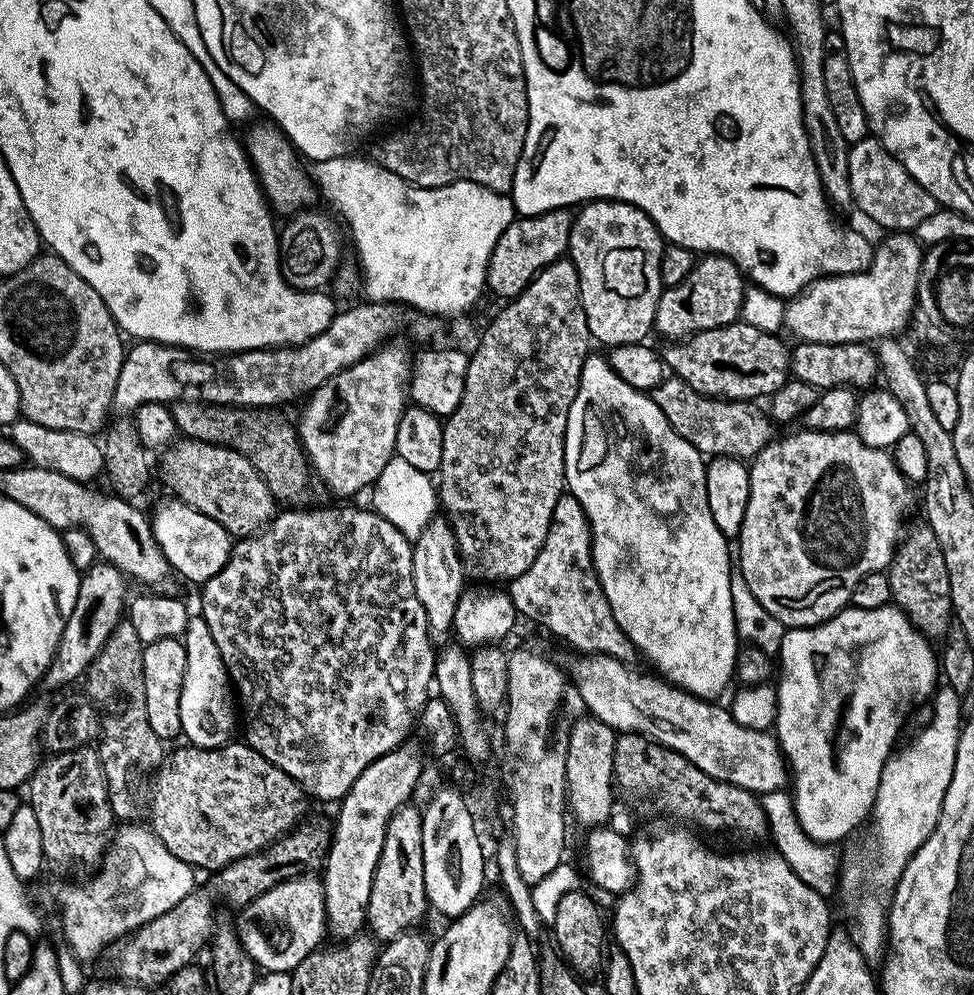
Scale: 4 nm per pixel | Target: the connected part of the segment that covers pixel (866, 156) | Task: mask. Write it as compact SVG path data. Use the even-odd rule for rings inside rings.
M869 138L851 145L848 150L850 158L850 190L853 205L868 220L873 220L883 230L894 232L912 232L920 222L934 214L938 205L936 199L926 191L914 178L880 145L879 140Z

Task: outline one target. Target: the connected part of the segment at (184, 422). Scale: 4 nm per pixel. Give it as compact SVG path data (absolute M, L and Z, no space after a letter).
M176 402L171 405L177 433L189 440L227 445L241 452L264 476L273 498L284 506L304 506L312 496L314 473L308 456L300 445L297 425L286 420L278 410L267 408L221 408L218 404Z

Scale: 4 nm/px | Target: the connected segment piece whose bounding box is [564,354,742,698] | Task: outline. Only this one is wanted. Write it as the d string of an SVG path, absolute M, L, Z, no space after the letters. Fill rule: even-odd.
M590 354L586 358L586 362L582 366L582 374L580 375L580 381L578 382L578 394L574 394L574 402L570 406L570 414L566 418L566 434L564 435L564 482L567 491L574 498L578 498L578 502L583 506L584 513L588 519L588 525L592 531L592 561L596 567L596 573L600 579L600 585L602 590L606 594L606 598L610 602L610 610L614 614L614 618L618 622L618 626L626 634L626 638L630 638L633 649L637 653L640 652L657 668L655 671L659 673L663 679L667 680L669 684L676 685L677 688L683 688L684 691L692 693L693 696L701 698L716 698L716 695L727 686L728 683L733 683L736 675L736 658L740 654L742 647L742 640L737 636L736 624L734 616L734 603L731 602L731 570L734 565L734 556L728 553L728 544L730 544L729 537L722 534L722 530L718 530L718 525L714 523L714 514L710 514L710 506L708 505L708 495L706 494L706 460L705 457L701 456L700 451L694 446L690 446L690 442L686 442L686 438L682 438L674 431L670 426L670 422L666 422L666 414L662 414L662 410L659 408L654 401L652 401L651 395L647 391L630 386L626 381L615 373L614 369L611 368L609 361L602 355L596 356L597 354Z

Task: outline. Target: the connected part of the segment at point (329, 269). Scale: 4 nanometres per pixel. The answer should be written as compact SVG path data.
M301 210L291 217L288 225L278 232L280 242L280 269L285 282L303 292L315 292L333 283L336 269L341 267L340 232L324 212Z

